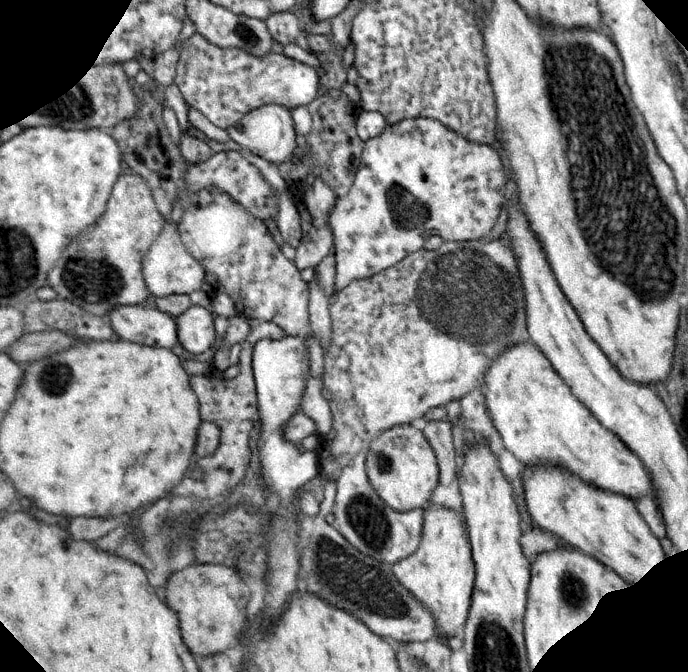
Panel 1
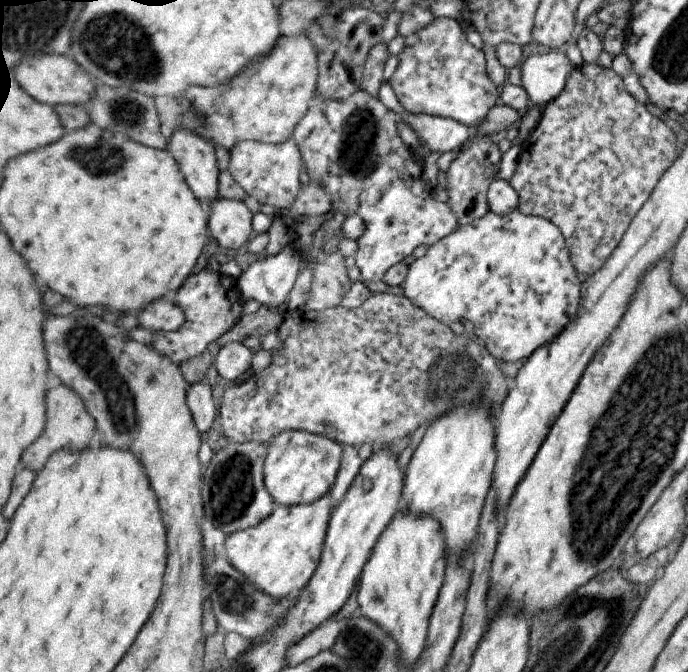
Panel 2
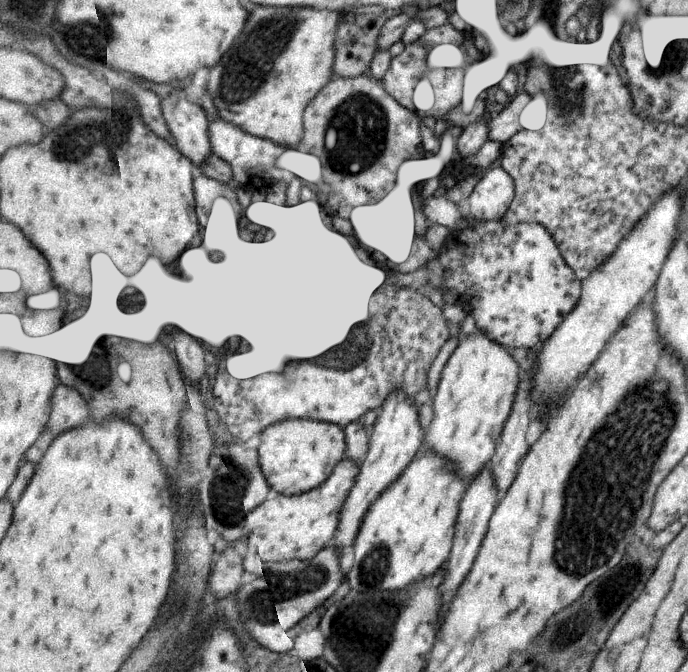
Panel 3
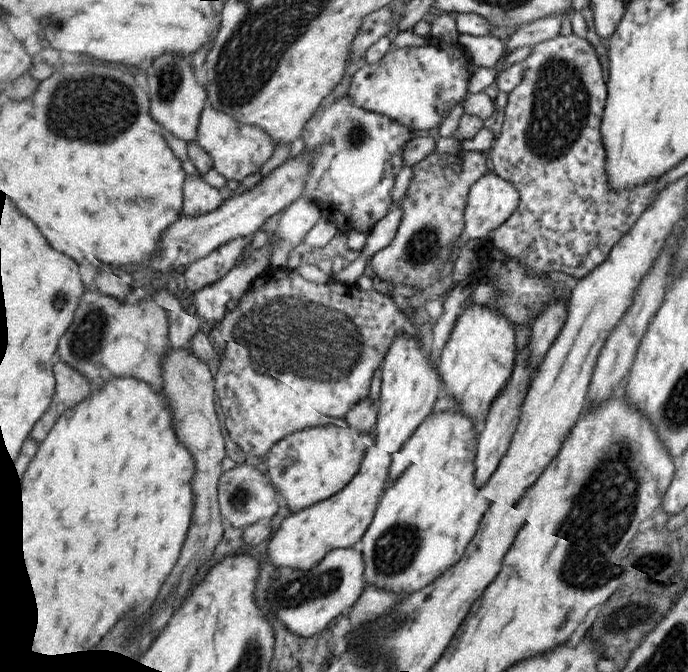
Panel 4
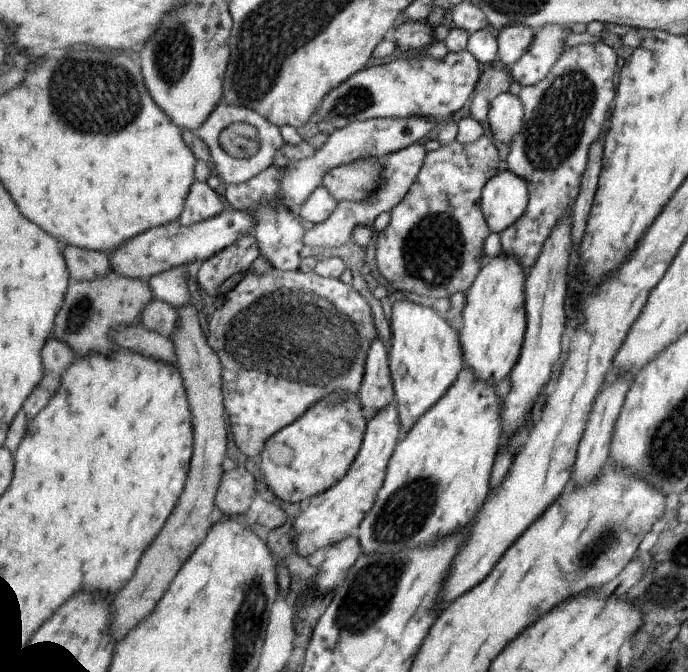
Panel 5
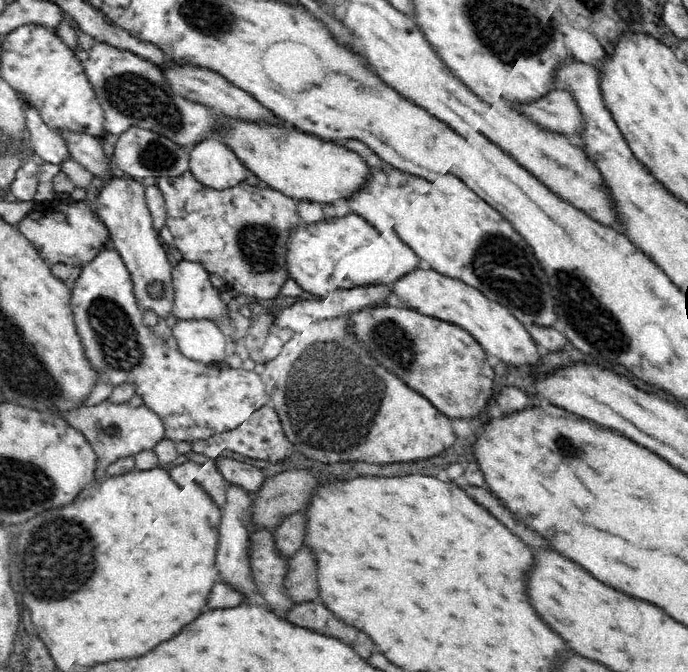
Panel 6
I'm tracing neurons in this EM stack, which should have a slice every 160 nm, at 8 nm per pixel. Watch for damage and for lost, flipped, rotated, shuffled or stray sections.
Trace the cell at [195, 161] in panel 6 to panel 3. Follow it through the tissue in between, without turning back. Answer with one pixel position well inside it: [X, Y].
[494, 196]

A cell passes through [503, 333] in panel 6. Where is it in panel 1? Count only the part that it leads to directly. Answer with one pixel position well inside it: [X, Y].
[441, 572]

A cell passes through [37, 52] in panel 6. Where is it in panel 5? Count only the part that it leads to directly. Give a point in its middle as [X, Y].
[549, 46]

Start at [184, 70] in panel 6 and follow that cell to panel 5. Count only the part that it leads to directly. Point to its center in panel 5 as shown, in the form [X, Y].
[547, 281]

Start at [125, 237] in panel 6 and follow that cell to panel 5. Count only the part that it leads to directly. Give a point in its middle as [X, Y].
[380, 139]

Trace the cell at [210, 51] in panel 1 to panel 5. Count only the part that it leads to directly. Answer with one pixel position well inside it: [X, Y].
[432, 87]

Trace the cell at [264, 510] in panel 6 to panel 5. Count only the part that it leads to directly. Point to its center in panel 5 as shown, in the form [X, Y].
[202, 366]

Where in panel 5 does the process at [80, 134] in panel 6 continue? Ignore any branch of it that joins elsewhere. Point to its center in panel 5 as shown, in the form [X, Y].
[497, 78]

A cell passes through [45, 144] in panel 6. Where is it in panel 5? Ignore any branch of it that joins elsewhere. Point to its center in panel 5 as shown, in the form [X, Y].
[515, 40]

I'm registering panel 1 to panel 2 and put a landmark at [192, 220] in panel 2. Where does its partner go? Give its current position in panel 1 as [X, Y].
[154, 352]

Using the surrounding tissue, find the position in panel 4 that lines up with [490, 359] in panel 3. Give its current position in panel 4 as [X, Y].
[485, 364]

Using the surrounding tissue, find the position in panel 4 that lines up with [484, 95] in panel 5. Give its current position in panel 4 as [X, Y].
[476, 91]

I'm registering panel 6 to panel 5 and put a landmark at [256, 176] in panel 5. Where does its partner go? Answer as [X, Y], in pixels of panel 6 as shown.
[171, 411]

